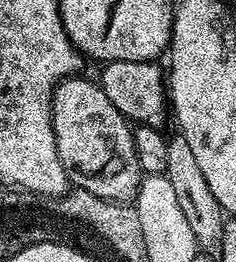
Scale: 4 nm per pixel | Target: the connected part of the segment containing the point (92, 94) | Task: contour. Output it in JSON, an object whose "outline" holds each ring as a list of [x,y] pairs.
{"outline":[[[68,75],[59,82],[55,94],[51,96],[51,122],[59,162],[67,173],[72,186],[92,192],[101,199],[118,202],[130,202],[139,192],[139,182],[145,174],[137,163],[135,135],[132,122],[109,103],[109,95],[94,80],[86,81],[83,75]]]}

